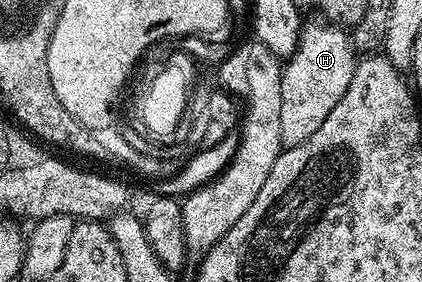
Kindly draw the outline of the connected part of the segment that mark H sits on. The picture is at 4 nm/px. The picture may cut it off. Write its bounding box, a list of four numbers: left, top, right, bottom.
[281,22,357,148]

